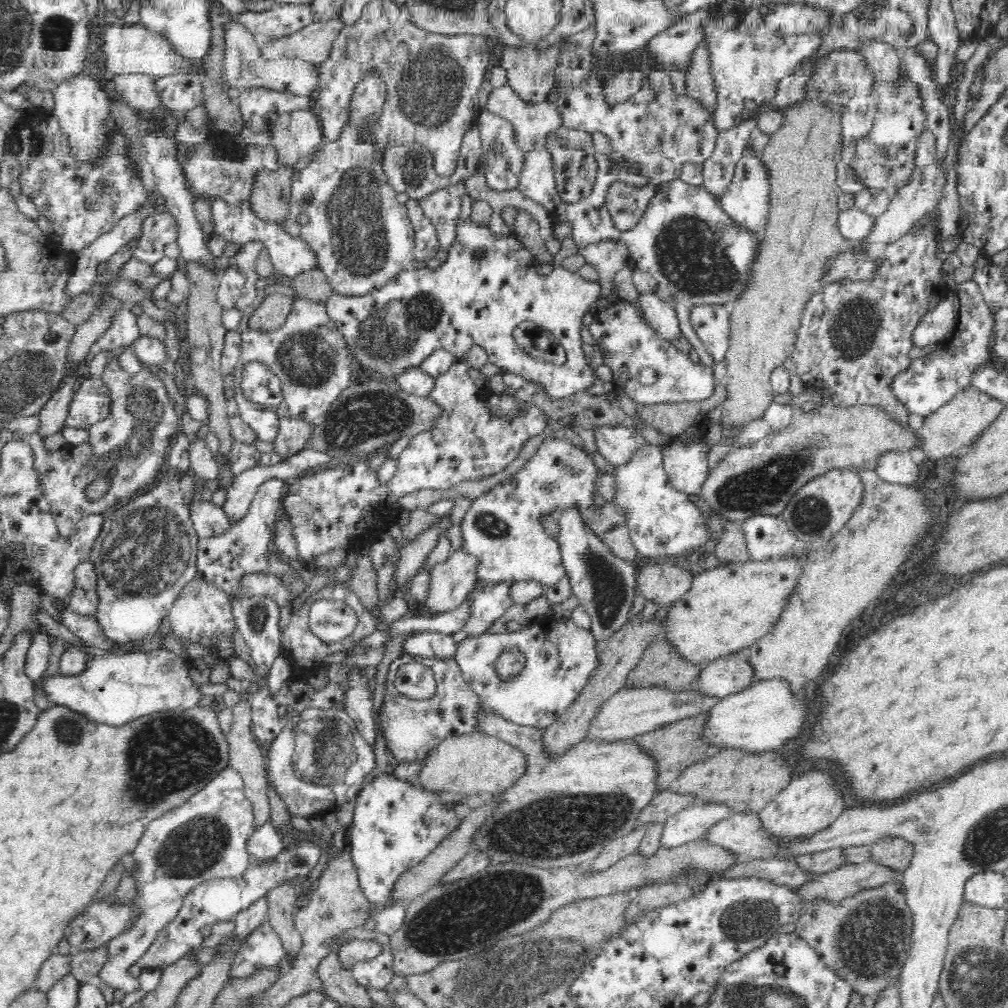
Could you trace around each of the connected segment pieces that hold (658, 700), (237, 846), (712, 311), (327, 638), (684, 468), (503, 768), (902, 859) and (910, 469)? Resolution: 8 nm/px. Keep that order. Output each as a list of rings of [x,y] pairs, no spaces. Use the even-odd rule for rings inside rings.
[[[626,683],[616,689],[599,708],[590,724],[590,736],[598,739],[634,739],[660,728],[712,710],[720,702],[716,695],[708,695],[699,687],[674,688],[670,685],[638,685]]]
[[[232,766],[226,767],[212,782],[208,783],[187,800],[182,806],[164,814],[148,824],[134,850],[126,854],[124,862],[124,877],[134,883],[135,890],[132,900],[132,920],[110,940],[110,960],[103,966],[100,978],[108,982],[116,990],[127,994],[142,992],[138,980],[132,977],[129,966],[156,940],[157,936],[172,923],[181,910],[184,898],[191,888],[206,880],[232,879],[244,875],[250,864],[249,843],[255,830],[252,826],[252,809],[247,801],[244,781],[240,773]]]
[[[696,306],[691,309],[690,320],[714,365],[726,361],[729,349],[729,316],[719,306]]]
[[[342,599],[315,600],[307,614],[308,630],[326,646],[352,636],[358,620],[356,611]]]
[[[672,437],[663,450],[664,468],[669,482],[676,491],[700,494],[708,476],[708,448],[701,440],[680,447]]]
[[[472,730],[443,738],[428,752],[419,783],[430,789],[448,789],[454,794],[478,792],[484,796],[508,791],[530,768],[530,757],[522,747],[496,735]]]
[[[885,838],[870,848],[875,863],[906,871],[914,858],[914,845],[903,838]]]
[[[910,451],[890,452],[882,456],[876,470],[883,481],[896,485],[914,485],[922,476],[922,468],[912,460]]]

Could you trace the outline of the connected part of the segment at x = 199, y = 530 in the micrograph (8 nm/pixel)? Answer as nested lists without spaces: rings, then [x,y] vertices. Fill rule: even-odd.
[[[192,500],[188,504],[188,514],[193,529],[200,539],[220,534],[226,528],[230,528],[221,508],[211,502]]]

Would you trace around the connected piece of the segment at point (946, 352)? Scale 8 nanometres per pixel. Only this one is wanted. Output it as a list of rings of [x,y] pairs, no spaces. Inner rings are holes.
[[[974,278],[966,280],[955,286],[952,294],[955,298],[956,322],[954,328],[945,336],[944,342],[940,343],[936,352],[910,361],[908,368],[890,378],[890,395],[908,414],[928,418],[957,395],[973,387],[975,375],[992,358],[992,344],[998,324],[992,308],[984,299],[980,285],[974,282]]]

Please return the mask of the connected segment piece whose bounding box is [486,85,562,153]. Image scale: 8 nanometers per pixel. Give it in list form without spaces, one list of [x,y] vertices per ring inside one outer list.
[[[509,85],[491,90],[486,109],[494,116],[508,122],[513,132],[515,145],[524,153],[542,148],[545,134],[550,131],[558,131],[562,127],[559,112],[553,109],[549,97],[538,106],[526,106]]]

